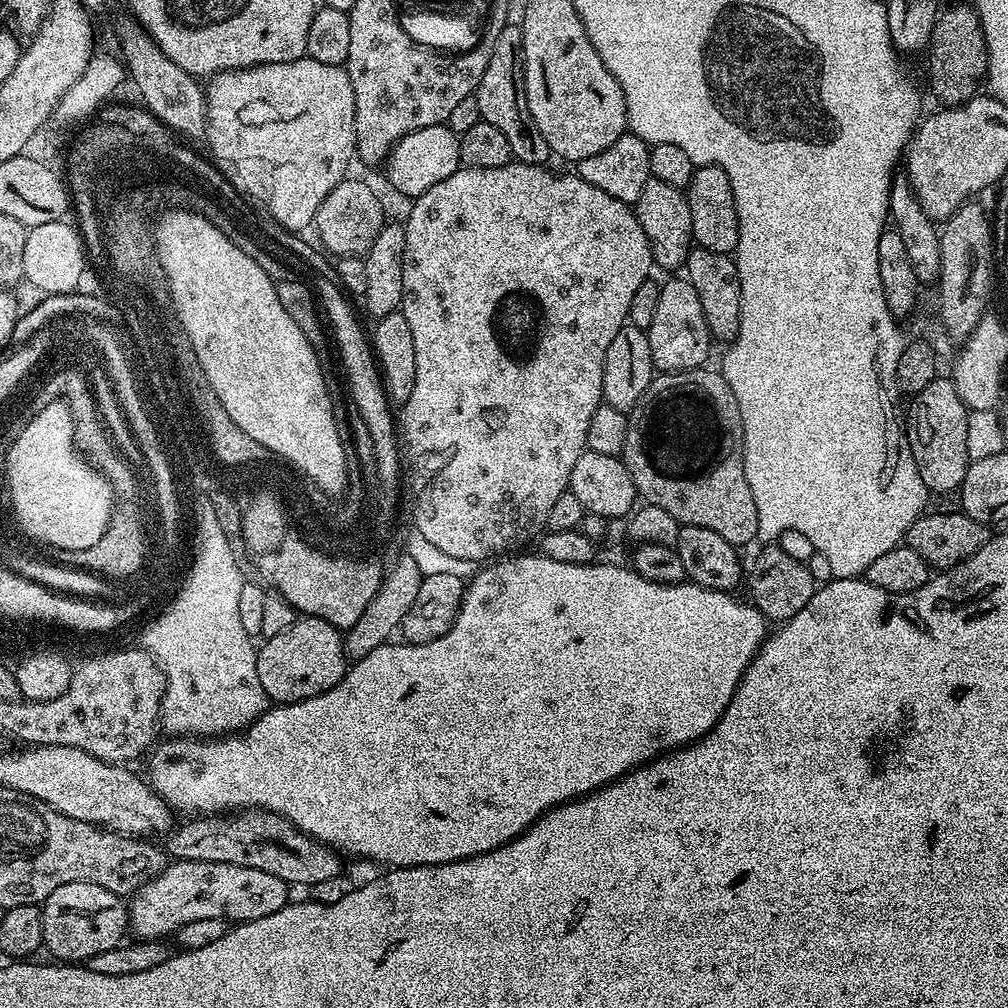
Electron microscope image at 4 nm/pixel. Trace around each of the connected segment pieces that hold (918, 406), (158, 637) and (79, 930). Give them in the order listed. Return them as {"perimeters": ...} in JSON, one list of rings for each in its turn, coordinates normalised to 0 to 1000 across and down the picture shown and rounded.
{"perimeters":[[[[940,375],[923,379],[919,387],[908,390],[904,397],[899,432],[907,458],[915,470],[915,478],[921,483],[922,489],[947,489],[958,474],[962,459],[958,446],[958,423],[962,407],[954,399],[948,382]]],[[[205,517],[201,529],[202,545],[195,550],[178,587],[143,627],[142,642],[163,668],[159,718],[162,725],[164,722],[167,728],[175,732],[217,732],[240,726],[268,701],[264,685],[260,685],[260,677],[256,677],[255,640],[251,632],[240,625],[240,617],[236,613],[236,589],[243,575],[233,561],[224,528]]],[[[65,875],[65,879],[58,879],[44,893],[40,906],[43,943],[49,944],[56,954],[86,954],[93,946],[113,942],[124,936],[128,924],[126,896],[93,875]]]]}

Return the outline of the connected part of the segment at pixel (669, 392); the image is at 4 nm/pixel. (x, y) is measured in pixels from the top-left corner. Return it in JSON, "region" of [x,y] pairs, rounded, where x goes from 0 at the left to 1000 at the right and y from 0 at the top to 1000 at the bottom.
{"region":[[[702,364],[661,369],[647,376],[635,398],[623,409],[617,455],[632,489],[642,499],[661,506],[676,522],[700,522],[700,526],[716,530],[720,538],[737,542],[752,533],[752,502],[748,502],[738,465],[738,424],[728,387],[724,387],[717,368]]]}

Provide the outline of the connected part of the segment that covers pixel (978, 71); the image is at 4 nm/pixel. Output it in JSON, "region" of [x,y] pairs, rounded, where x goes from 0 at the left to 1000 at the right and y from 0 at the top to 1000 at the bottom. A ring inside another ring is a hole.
{"region":[[[959,3],[938,7],[927,22],[925,36],[921,40],[921,83],[937,105],[957,103],[969,94],[971,85],[980,69],[980,51],[972,29],[972,19],[967,8]],[[940,8],[940,9],[939,9]]]}

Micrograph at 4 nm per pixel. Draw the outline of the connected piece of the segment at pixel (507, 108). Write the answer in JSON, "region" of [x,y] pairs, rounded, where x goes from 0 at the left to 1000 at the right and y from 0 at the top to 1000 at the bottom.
{"region":[[[511,23],[501,24],[500,29],[490,36],[490,54],[486,54],[486,62],[482,62],[482,73],[478,73],[470,94],[477,119],[486,121],[486,125],[502,136],[509,156],[515,162],[543,164],[549,158],[546,145],[542,145],[542,137],[538,137],[538,133],[534,133],[534,125],[530,125],[530,117],[522,101],[518,34]]]}

